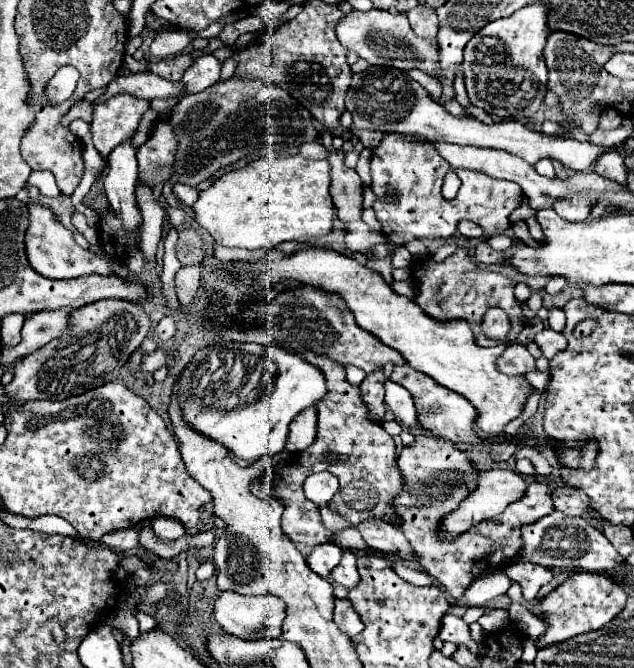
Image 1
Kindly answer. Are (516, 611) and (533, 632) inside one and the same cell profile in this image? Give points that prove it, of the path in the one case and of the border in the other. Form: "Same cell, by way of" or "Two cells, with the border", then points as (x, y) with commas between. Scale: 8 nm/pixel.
Same cell, by way of (534, 628)

